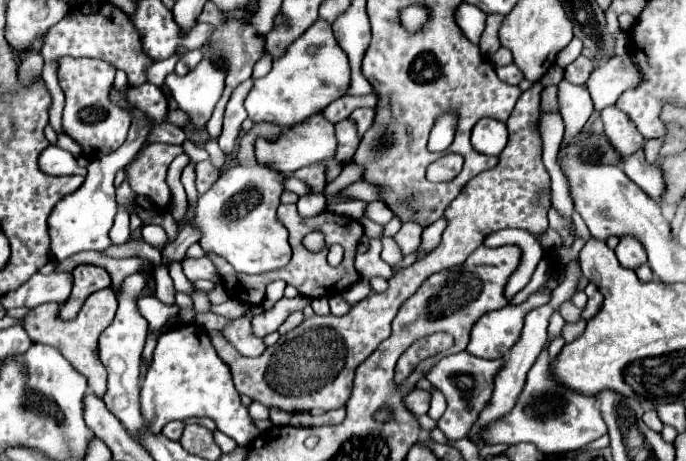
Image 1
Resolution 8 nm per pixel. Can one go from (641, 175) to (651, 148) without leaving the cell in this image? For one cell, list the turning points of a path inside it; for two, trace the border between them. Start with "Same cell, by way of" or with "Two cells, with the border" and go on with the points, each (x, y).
Two cells, with the border (643, 148), (646, 161), (651, 164), (657, 163)

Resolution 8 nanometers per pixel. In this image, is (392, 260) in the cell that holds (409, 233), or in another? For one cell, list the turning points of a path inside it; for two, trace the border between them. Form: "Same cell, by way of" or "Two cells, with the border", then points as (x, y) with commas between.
Two cells, with the border (393, 237), (396, 243), (398, 243), (398, 246), (400, 247), (405, 257)

